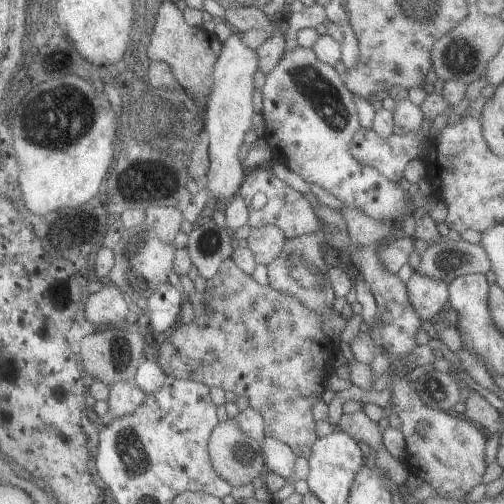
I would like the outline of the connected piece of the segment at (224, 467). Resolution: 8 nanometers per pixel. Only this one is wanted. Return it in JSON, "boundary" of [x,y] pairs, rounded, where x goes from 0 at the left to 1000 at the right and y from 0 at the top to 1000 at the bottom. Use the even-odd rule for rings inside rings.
{"boundary":[[[458,831],[433,837],[423,847],[413,869],[411,889],[417,919],[429,942],[452,956],[458,966],[488,962],[502,948],[520,944],[524,938],[524,913],[516,879],[498,867],[486,865]]]}

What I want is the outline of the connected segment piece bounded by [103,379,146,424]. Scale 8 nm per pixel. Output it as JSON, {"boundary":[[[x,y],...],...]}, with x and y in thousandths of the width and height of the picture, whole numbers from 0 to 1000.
{"boundary":[[[262,752],[216,764],[208,841],[244,823],[258,823],[284,796],[290,782],[276,774]]]}

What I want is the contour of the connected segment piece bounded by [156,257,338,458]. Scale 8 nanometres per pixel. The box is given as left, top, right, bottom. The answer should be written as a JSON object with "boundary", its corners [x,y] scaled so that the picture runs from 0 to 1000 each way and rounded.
{"boundary":[[[456,510],[407,558],[403,579],[375,587],[375,599],[387,615],[387,631],[375,643],[353,639],[335,657],[339,667],[331,667],[315,690],[310,716],[315,730],[353,752],[375,752],[490,786],[494,808],[518,821],[524,833],[524,865],[565,879],[587,907],[609,909],[621,875],[631,867],[623,855],[617,806],[633,794],[663,704],[671,698],[671,683],[649,675],[635,657],[643,627],[605,613],[583,587],[542,575],[532,563],[514,565],[498,546],[478,540]]]}

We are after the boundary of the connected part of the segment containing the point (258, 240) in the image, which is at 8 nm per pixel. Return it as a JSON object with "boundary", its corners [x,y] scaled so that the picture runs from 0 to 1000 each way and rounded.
{"boundary":[[[522,446],[494,452],[488,490],[502,504],[506,524],[534,524],[558,504],[558,488],[569,472],[548,448]]]}

